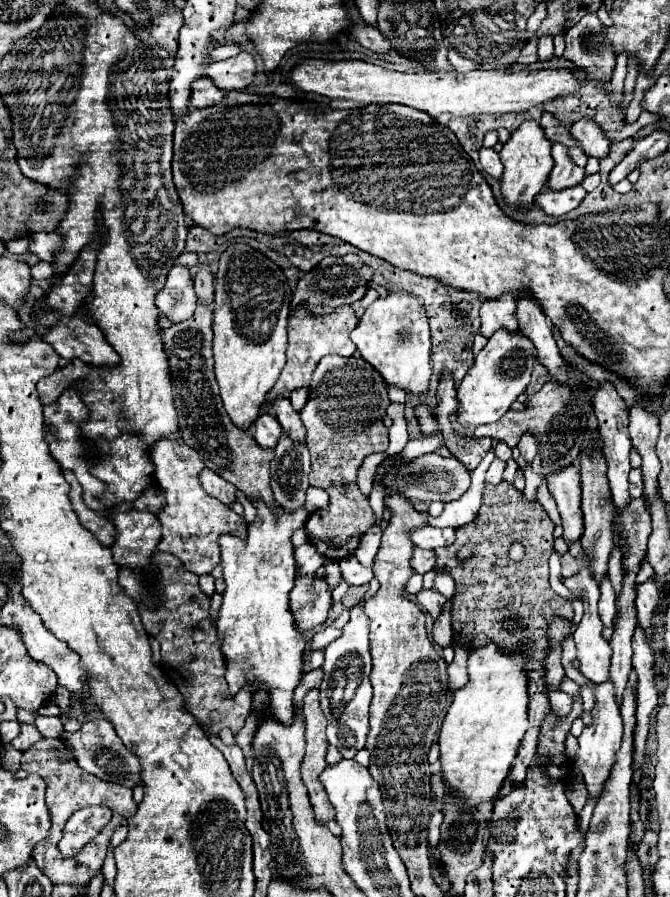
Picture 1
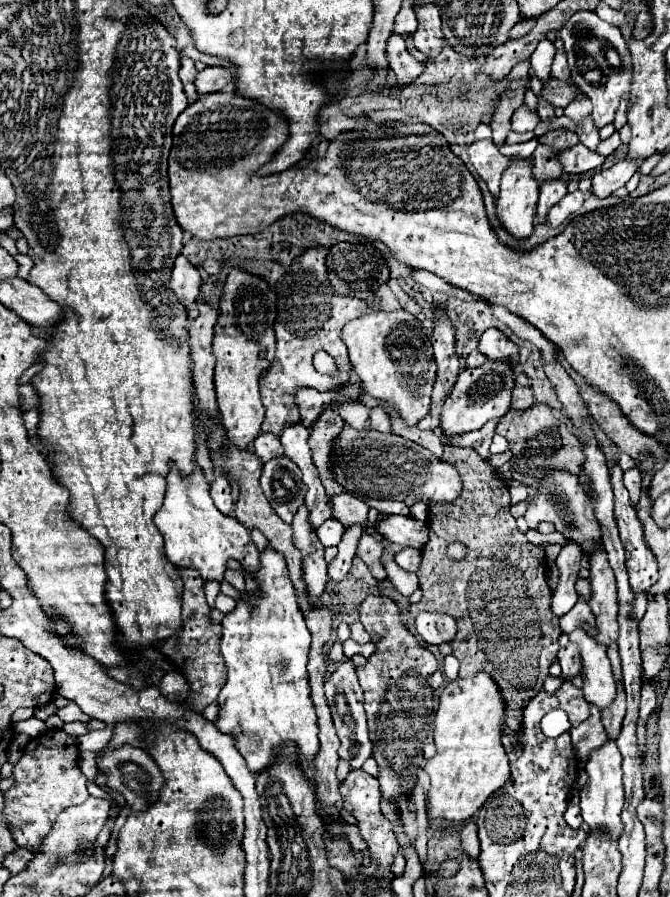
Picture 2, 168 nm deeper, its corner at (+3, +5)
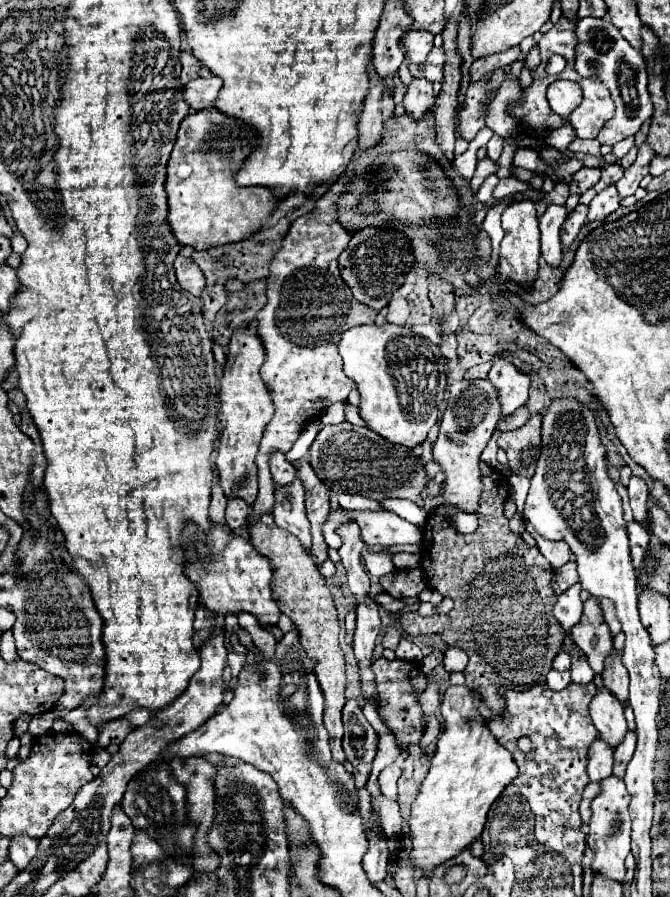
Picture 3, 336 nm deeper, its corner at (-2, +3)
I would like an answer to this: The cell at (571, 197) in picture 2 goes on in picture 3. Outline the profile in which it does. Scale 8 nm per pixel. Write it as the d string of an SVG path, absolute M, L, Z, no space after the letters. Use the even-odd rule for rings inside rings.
M582 203L576 205L574 211L570 211L570 215L566 217L566 221L562 225L562 231L560 231L560 237L562 237L562 245L564 247L570 247L570 243L574 241L574 237L580 231L580 227L584 225L586 215L588 215L588 205L582 205Z

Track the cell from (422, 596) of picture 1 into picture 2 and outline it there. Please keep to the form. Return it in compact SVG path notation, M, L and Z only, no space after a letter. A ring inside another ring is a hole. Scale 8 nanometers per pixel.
M419 613L415 625L425 645L451 643L451 639L455 639L457 635L455 619L443 613Z

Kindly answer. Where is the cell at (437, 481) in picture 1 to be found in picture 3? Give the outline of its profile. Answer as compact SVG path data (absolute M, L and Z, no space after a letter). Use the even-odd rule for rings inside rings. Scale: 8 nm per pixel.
M340 423L340 425L324 425L314 439L310 447L310 465L314 473L322 479L322 483L328 487L330 493L358 493L362 497L374 499L374 501L386 501L386 499L410 499L418 503L422 499L422 491L428 487L428 473L422 463L422 457L416 457L408 453L406 447L388 443L384 437L374 433L368 427L356 427L352 423Z

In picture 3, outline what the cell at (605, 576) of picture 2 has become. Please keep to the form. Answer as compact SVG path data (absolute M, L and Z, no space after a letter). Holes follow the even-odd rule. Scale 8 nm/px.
M614 647L604 661L602 679L604 679L604 685L608 685L608 689L612 689L616 699L626 703L626 699L628 699L628 671L622 665L622 653L616 651Z

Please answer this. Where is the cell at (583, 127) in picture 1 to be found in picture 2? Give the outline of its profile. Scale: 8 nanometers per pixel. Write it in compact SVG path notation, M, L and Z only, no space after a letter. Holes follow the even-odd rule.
M581 143L563 151L559 155L559 161L561 161L561 167L563 167L563 173L571 173L571 175L581 175L581 173L589 173L589 171L595 171L603 165L605 157L599 155L599 153L593 153L589 151L587 147L583 147Z

